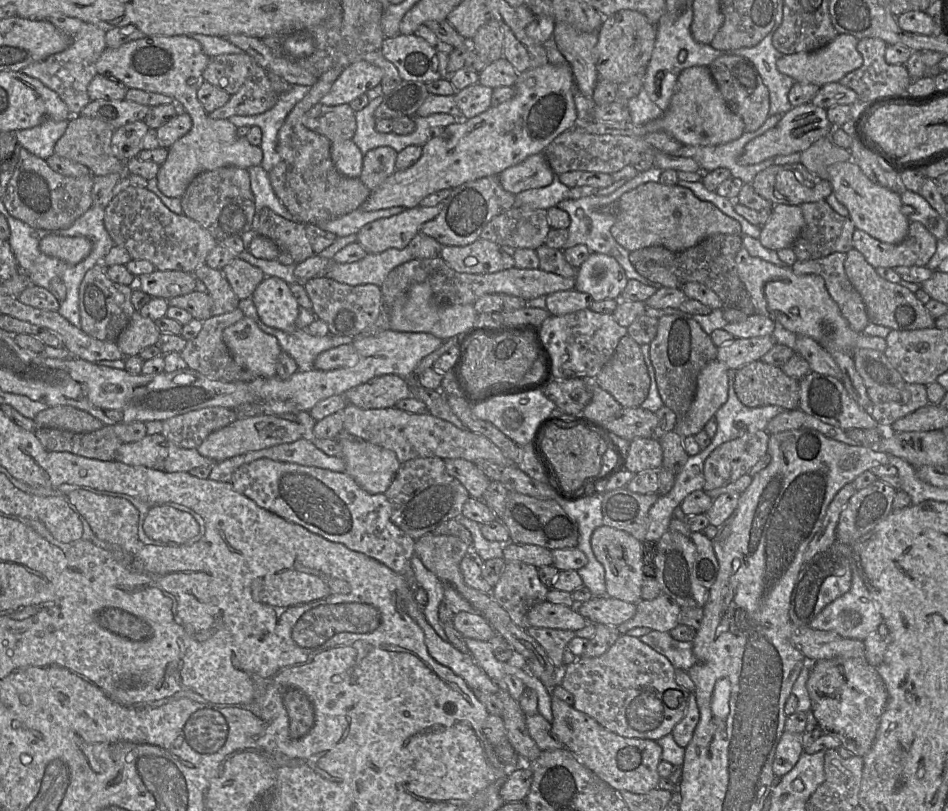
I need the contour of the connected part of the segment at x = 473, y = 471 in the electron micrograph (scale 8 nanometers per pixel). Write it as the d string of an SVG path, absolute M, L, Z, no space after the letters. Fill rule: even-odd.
M461 458L445 459L444 462L447 472L462 483L470 497L483 497L491 480L474 463Z

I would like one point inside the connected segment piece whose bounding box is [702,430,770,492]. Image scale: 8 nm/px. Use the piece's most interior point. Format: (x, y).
(729, 461)

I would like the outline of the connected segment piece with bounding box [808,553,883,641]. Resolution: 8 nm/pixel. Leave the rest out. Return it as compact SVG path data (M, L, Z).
M852 553L852 582L848 592L828 604L808 624L815 630L831 631L844 638L864 641L869 633L883 622L878 603L873 599L860 577L853 560Z

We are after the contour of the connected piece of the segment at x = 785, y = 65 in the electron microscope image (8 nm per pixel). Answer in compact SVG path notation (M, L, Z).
M838 34L834 40L818 50L782 55L776 62L777 69L795 82L815 84L819 87L839 82L846 74L862 66L863 58L857 50L858 40L850 34Z

